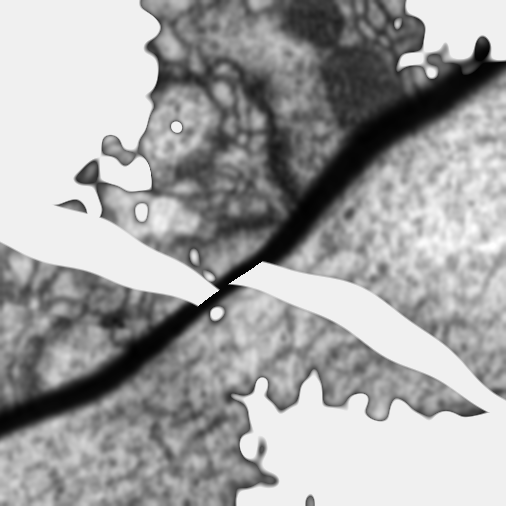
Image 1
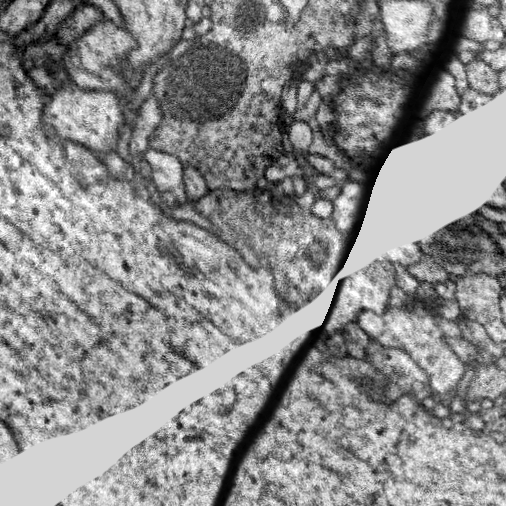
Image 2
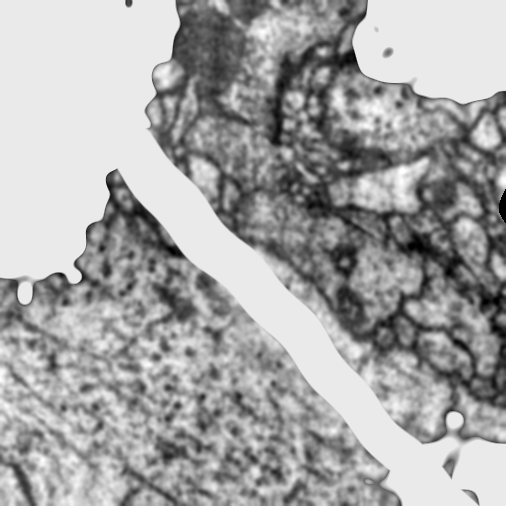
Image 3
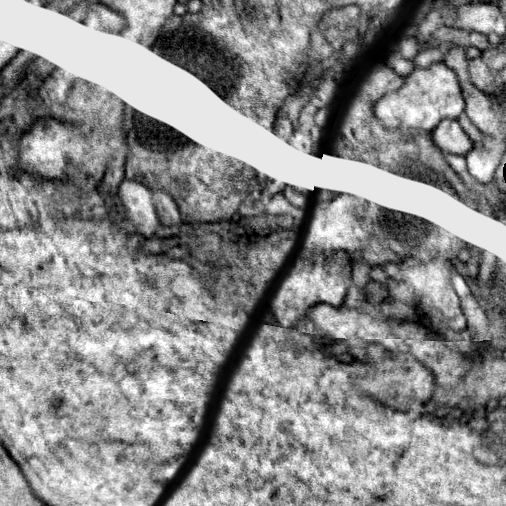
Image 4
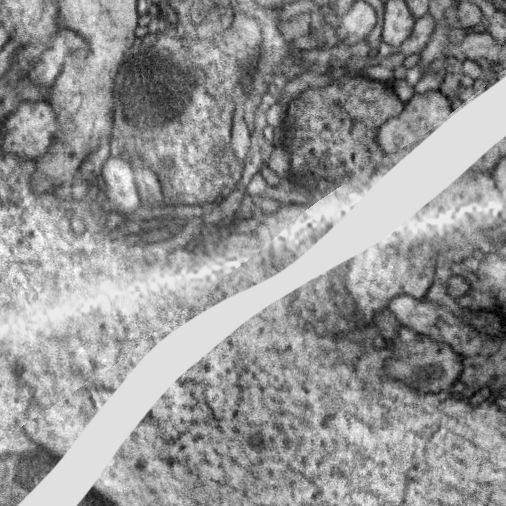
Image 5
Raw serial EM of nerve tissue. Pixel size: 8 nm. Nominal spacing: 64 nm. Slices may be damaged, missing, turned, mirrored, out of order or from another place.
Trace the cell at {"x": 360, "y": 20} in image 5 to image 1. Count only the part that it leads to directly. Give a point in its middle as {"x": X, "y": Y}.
{"x": 171, "y": 51}

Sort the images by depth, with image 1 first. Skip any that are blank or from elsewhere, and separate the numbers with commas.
1, 3, 2, 4, 5

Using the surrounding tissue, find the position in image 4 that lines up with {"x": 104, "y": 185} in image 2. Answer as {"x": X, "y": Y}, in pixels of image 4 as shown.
{"x": 83, "y": 219}

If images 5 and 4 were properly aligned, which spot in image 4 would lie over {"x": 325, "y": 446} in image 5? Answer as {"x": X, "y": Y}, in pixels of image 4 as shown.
{"x": 282, "y": 448}

